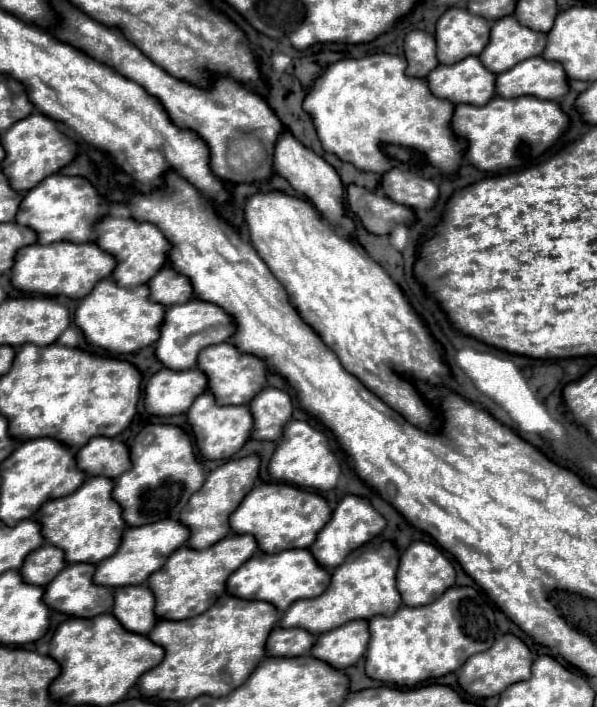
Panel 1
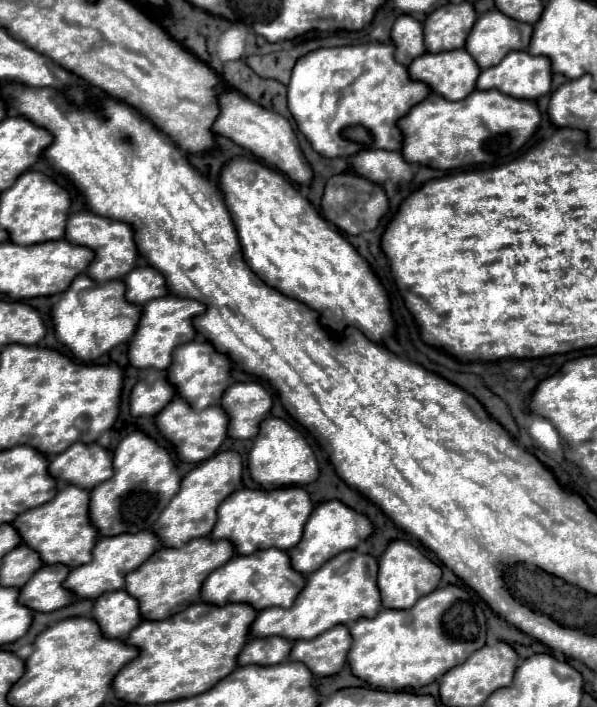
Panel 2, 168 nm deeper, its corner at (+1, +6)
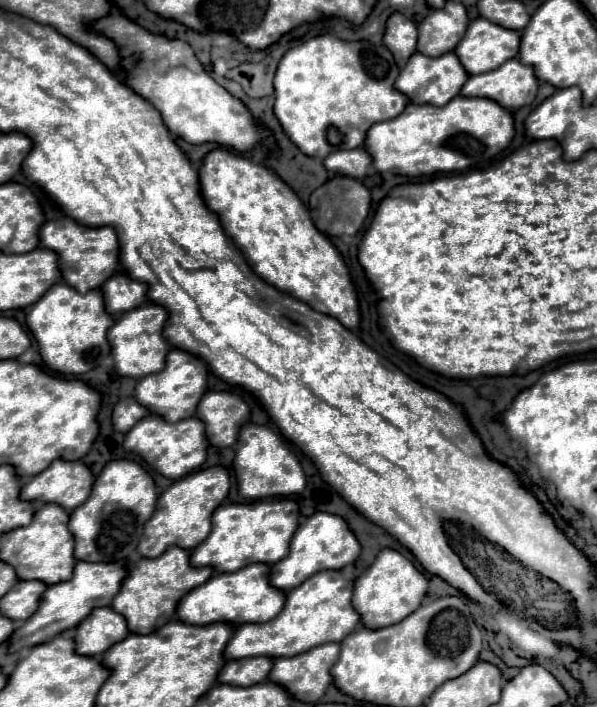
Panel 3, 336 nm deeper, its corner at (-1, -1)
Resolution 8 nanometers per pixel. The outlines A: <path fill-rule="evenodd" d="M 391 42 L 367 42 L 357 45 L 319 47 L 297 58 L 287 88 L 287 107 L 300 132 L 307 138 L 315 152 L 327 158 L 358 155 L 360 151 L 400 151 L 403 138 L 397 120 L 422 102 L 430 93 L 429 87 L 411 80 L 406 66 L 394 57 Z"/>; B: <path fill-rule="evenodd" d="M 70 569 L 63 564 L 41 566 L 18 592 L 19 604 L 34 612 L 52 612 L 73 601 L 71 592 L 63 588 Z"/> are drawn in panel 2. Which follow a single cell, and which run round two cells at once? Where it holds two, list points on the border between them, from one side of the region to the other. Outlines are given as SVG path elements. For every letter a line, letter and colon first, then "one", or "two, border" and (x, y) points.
A: one
B: one

